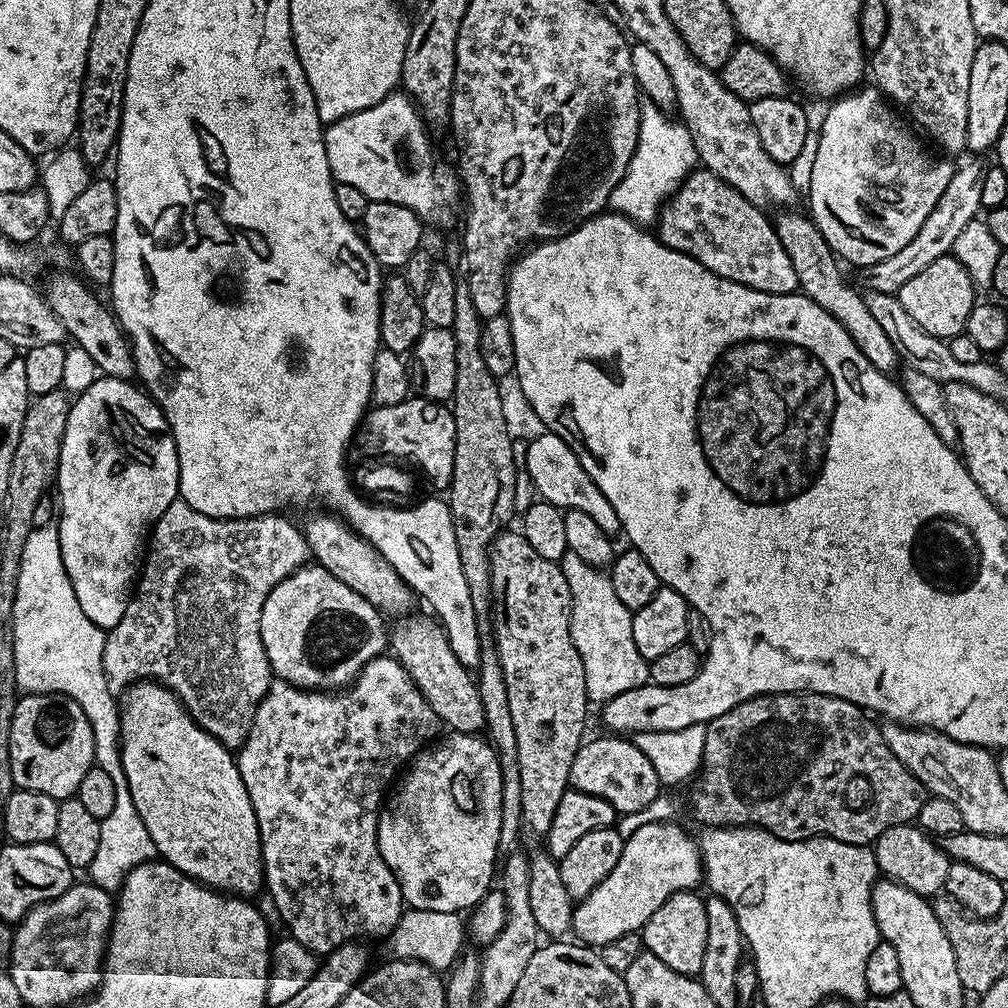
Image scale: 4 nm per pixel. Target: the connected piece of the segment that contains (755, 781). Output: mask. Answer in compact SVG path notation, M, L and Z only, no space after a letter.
M778 692L774 696L756 696L714 718L707 724L705 732L703 764L698 775L691 781L692 793L688 796L688 804L692 807L693 818L708 828L762 828L783 840L812 840L816 836L829 836L838 842L868 846L886 830L890 830L890 826L913 823L918 810L922 810L922 802L929 798L922 782L918 782L918 778L914 778L914 774L910 774L910 770L906 770L906 766L894 758L894 750L886 746L884 735L880 733L880 724L865 709L842 698L813 692Z

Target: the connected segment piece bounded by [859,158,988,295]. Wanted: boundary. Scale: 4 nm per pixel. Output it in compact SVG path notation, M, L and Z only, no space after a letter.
M974 158L953 171L951 180L946 190L942 190L937 205L931 210L929 217L923 222L917 235L914 236L897 254L880 259L876 263L865 265L861 269L859 287L868 292L890 293L897 295L906 282L921 270L926 270L930 263L947 255L957 241L958 235L969 225L969 222L977 219L982 210L981 193L984 185L987 165L982 164L981 159Z

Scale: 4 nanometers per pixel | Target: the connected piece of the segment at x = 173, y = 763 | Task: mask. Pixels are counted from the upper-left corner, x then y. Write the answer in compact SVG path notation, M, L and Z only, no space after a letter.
M142 680L131 685L123 693L123 696L120 709L120 761L124 767L130 798L134 802L134 810L138 810L138 818L142 818L142 826L146 826L150 838L154 838L157 857L163 860L164 863L174 866L190 879L198 880L201 884L207 884L209 888L215 888L218 892L241 898L252 898L256 891L261 891L264 888L262 846L260 845L254 806L250 802L250 794L246 794L246 786L242 782L242 774L239 766L236 765L233 753L225 744L218 742L218 738L214 738L210 733L202 730L198 726L198 722L194 722L194 718L184 709L183 702L169 688L164 688L151 680Z

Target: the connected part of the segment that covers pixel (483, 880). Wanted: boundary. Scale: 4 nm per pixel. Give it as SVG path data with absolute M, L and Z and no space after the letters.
M452 732L445 740L439 740L429 743L412 757L406 768L408 776L401 775L391 789L380 810L376 841L409 909L460 914L475 908L494 884L494 869L500 852L504 779L500 773L497 751L483 735Z

